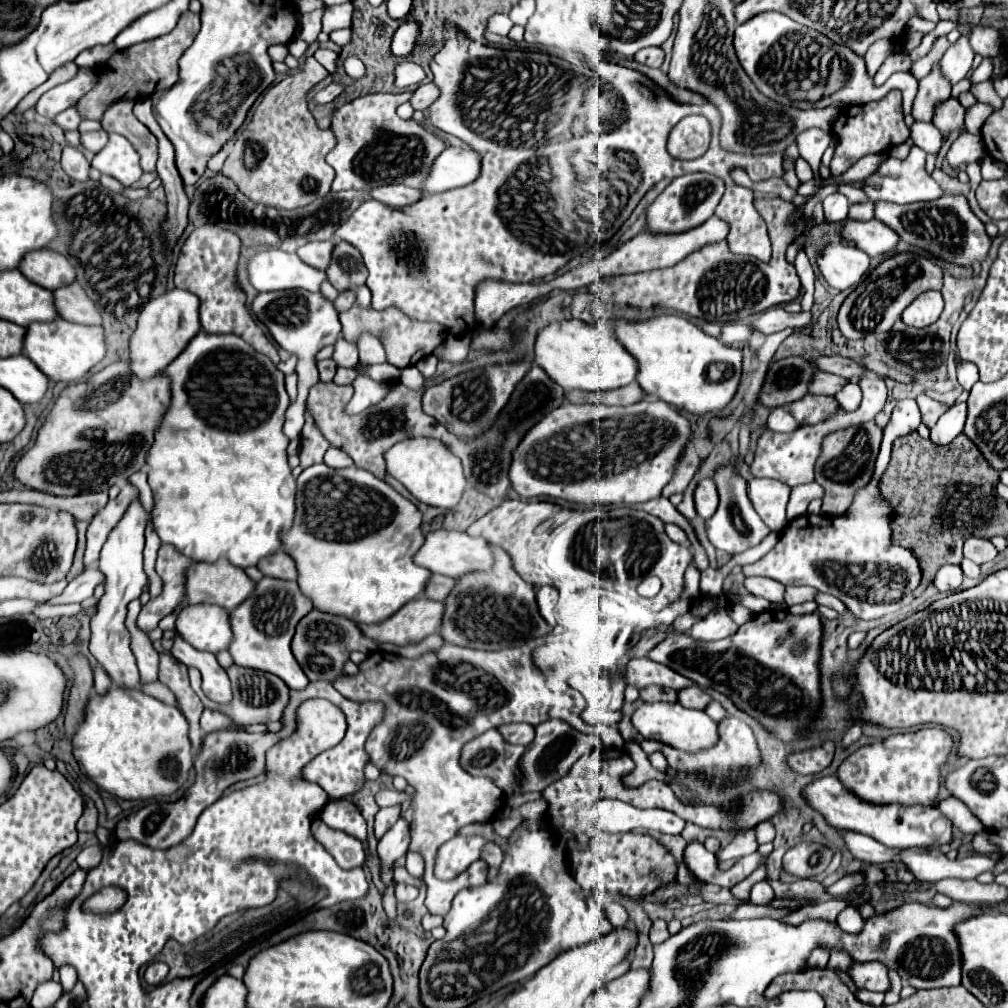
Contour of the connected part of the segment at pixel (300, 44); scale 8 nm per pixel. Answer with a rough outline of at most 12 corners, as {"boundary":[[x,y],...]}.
{"boundary":[[294,36],[286,46],[294,58],[302,60],[308,42]]}

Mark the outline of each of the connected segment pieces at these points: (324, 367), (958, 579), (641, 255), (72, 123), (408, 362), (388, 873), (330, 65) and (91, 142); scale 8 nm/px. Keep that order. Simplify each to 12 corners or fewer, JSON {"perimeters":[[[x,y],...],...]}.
{"perimeters":[[[332,360],[318,362],[320,380],[330,382],[336,374]],[[946,564],[934,578],[942,596],[960,590],[962,568]],[[712,216],[684,234],[638,234],[598,262],[606,276],[668,268],[724,240]],[[76,108],[56,114],[54,124],[58,128],[76,130],[82,118]],[[354,304],[340,312],[342,336],[378,338],[386,360],[414,366],[444,340],[434,322],[412,322],[394,307]],[[398,822],[378,842],[382,880],[392,884],[394,860],[408,852],[408,822]],[[318,48],[316,58],[328,72],[336,70],[336,54],[330,48]],[[106,130],[82,134],[82,146],[94,154],[108,142]]]}

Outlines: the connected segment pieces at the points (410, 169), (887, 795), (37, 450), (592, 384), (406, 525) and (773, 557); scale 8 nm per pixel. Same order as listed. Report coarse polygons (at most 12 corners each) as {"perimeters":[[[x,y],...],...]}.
{"perimeters":[[[366,94],[332,112],[332,190],[420,188],[446,144]],[[940,726],[852,752],[840,784],[876,806],[934,806]],[[118,360],[62,390],[14,476],[106,492],[146,464],[170,378]],[[582,320],[538,332],[534,362],[564,390],[636,382],[636,358]],[[306,468],[284,552],[316,608],[380,624],[424,594],[422,514]],[[882,474],[846,516],[800,516],[748,576],[832,594],[860,620],[908,606]]]}

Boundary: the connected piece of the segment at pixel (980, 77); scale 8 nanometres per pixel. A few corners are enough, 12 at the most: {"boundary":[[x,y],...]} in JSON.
{"boundary":[[990,56],[974,70],[970,82],[984,82],[992,76],[994,60]]}

